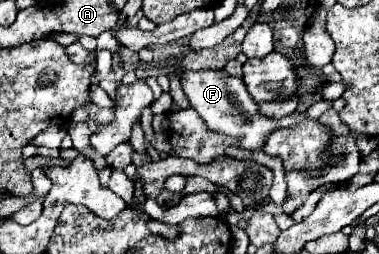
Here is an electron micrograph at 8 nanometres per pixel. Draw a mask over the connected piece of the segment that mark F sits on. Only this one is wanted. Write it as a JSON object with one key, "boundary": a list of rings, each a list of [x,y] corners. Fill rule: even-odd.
{"boundary":[[[223,69],[221,71],[185,71],[181,73],[183,91],[189,99],[189,103],[195,107],[195,111],[201,115],[201,119],[207,123],[207,127],[215,133],[239,137],[239,147],[249,151],[259,151],[265,145],[267,135],[273,129],[289,127],[306,119],[305,115],[288,115],[279,120],[263,117],[259,113],[257,103],[247,93],[245,83],[237,77],[229,77]]]}

